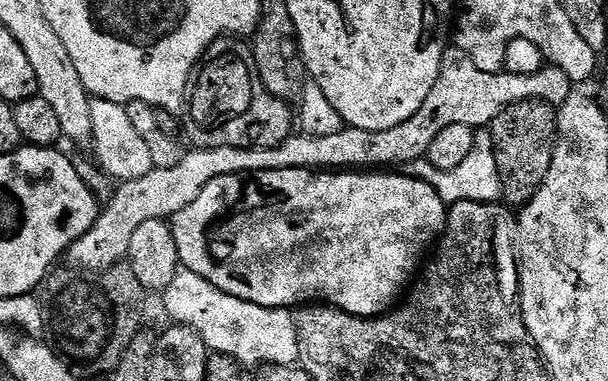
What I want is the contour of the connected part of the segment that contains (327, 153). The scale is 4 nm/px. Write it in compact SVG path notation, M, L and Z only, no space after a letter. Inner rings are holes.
M456 45L446 46L443 65L439 65L436 79L427 101L419 105L419 113L403 125L386 131L368 131L342 126L339 133L306 135L294 133L271 149L189 149L181 159L170 167L159 167L152 175L121 183L114 190L113 198L104 204L95 225L83 237L69 246L67 259L74 268L83 271L106 271L122 262L131 249L131 233L143 225L143 221L156 219L172 220L179 214L215 177L244 175L246 171L278 171L279 169L389 169L394 165L424 159L431 147L431 141L447 129L447 125L467 125L474 129L488 128L495 117L510 103L542 99L560 109L574 90L563 69L546 65L534 75L511 75L508 73L487 73L479 69Z

